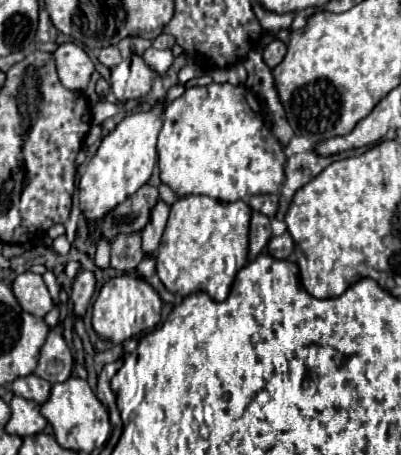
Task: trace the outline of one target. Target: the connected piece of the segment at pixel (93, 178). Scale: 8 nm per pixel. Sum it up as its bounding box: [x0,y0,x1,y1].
[80,103,162,221]

